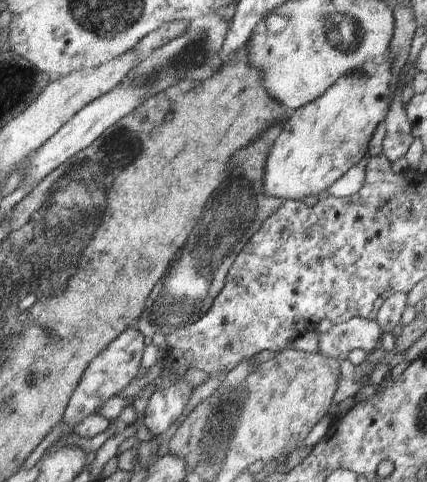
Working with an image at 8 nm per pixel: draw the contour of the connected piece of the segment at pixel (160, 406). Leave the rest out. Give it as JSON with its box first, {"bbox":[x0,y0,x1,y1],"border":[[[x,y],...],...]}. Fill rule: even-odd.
{"bbox":[143,382,192,435],"border":[[[184,382],[174,384],[166,389],[155,391],[150,395],[147,406],[143,409],[145,427],[153,435],[163,434],[187,409],[187,401],[192,391]]]}

